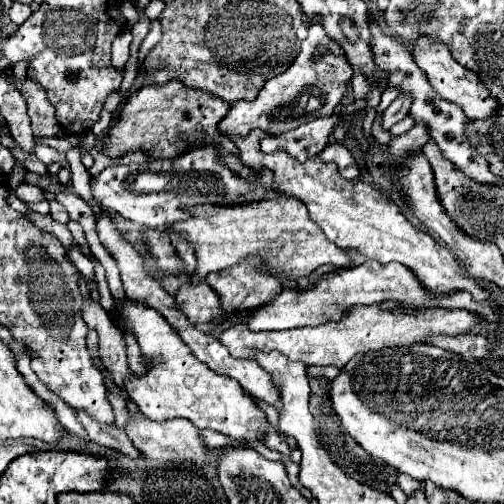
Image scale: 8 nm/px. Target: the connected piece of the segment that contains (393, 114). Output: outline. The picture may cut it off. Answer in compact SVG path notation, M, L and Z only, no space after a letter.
M401 94L399 98L395 98L393 104L383 112L383 130L389 130L393 124L403 120L409 114L411 102L413 102L411 94Z

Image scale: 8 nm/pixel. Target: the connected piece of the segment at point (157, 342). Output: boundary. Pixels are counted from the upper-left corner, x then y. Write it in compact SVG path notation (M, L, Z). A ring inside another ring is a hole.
M127 300L123 306L119 306L115 322L119 328L131 328L135 332L141 352L147 358L157 358L157 366L149 366L145 376L129 376L129 382L125 382L125 386L129 386L131 400L147 418L157 422L187 418L197 428L211 428L243 442L259 442L265 438L267 414L257 406L255 398L249 396L237 380L219 376L217 372L209 370L209 366L201 366L201 362L189 354L189 346L181 342L169 322L165 322L157 310L147 310L145 306Z

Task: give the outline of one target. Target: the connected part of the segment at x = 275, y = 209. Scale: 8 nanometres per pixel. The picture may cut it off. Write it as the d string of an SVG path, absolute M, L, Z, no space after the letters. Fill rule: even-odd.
M271 196L259 202L239 206L211 206L197 204L187 208L191 218L171 224L173 232L185 234L187 242L195 248L197 266L189 274L191 284L199 284L211 272L227 270L239 264L243 258L259 256L267 270L281 280L297 280L309 276L323 264L349 266L347 252L341 252L335 244L325 240L323 230L309 218L305 204L289 196Z

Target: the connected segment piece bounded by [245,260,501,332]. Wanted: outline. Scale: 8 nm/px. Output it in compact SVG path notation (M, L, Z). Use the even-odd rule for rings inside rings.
M367 260L359 266L347 268L347 270L337 270L331 274L325 274L313 290L303 290L297 292L295 288L287 288L281 294L277 294L269 304L253 310L253 316L245 320L251 330L289 330L289 328L301 328L301 326L313 326L319 322L327 320L337 320L345 316L345 310L353 306L371 306L371 304L381 304L385 300L397 300L401 304L409 306L441 306L441 308L465 308L469 312L477 312L487 316L489 320L501 320L495 316L495 310L491 308L489 302L473 302L471 294L467 292L453 292L449 296L431 296L427 294L415 274L407 270L405 266L391 262L387 266L381 266L379 262Z

